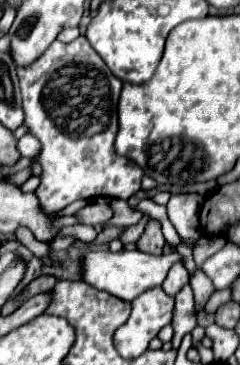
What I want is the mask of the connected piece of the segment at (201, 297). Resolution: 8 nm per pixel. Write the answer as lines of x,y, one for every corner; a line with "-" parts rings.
197,270
190,274
189,284
193,290
196,312
204,309
210,296
215,291
210,278
202,271

